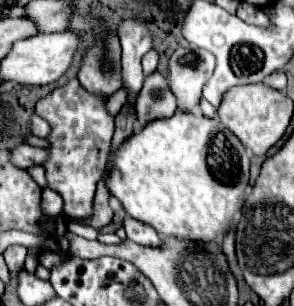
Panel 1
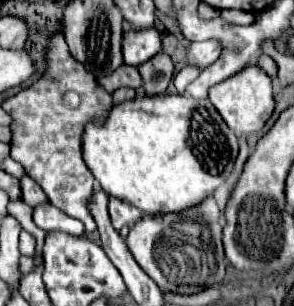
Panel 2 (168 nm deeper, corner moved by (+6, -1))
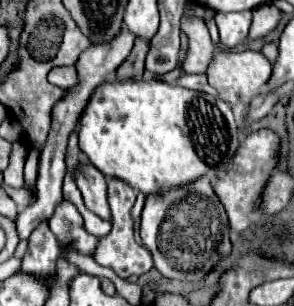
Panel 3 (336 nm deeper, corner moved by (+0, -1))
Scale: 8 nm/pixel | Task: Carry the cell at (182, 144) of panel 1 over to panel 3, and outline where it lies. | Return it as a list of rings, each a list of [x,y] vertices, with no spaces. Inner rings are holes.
[[[112,78],[108,82],[102,82],[92,92],[78,120],[78,138],[80,150],[104,176],[116,176],[120,180],[126,180],[132,188],[138,188],[146,196],[160,190],[180,188],[194,178],[208,174],[208,170],[228,168],[240,144],[234,114],[224,100],[204,92],[168,84],[158,78]]]

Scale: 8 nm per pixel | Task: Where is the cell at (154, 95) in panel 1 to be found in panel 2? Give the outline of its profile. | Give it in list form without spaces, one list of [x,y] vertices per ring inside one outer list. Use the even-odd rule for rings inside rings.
[[[158,52],[152,60],[144,62],[140,68],[142,76],[142,94],[144,96],[160,96],[166,92],[168,82],[172,80],[172,60],[164,52]]]

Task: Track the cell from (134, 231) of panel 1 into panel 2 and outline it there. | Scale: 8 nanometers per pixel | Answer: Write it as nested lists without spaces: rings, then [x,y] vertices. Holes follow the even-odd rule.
[[[110,198],[108,210],[110,210],[112,226],[116,230],[120,230],[122,226],[130,226],[132,228],[142,218],[142,212],[138,208],[132,208],[128,202],[122,202],[118,198]]]

